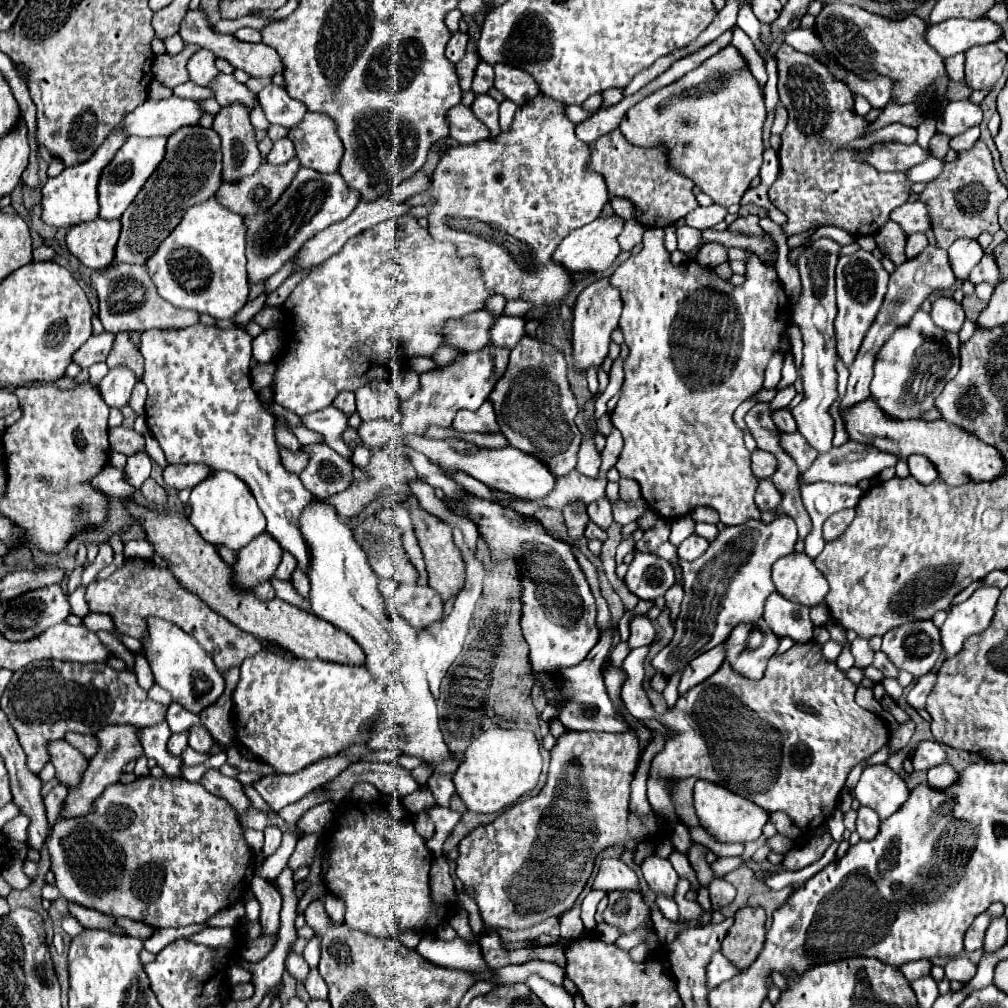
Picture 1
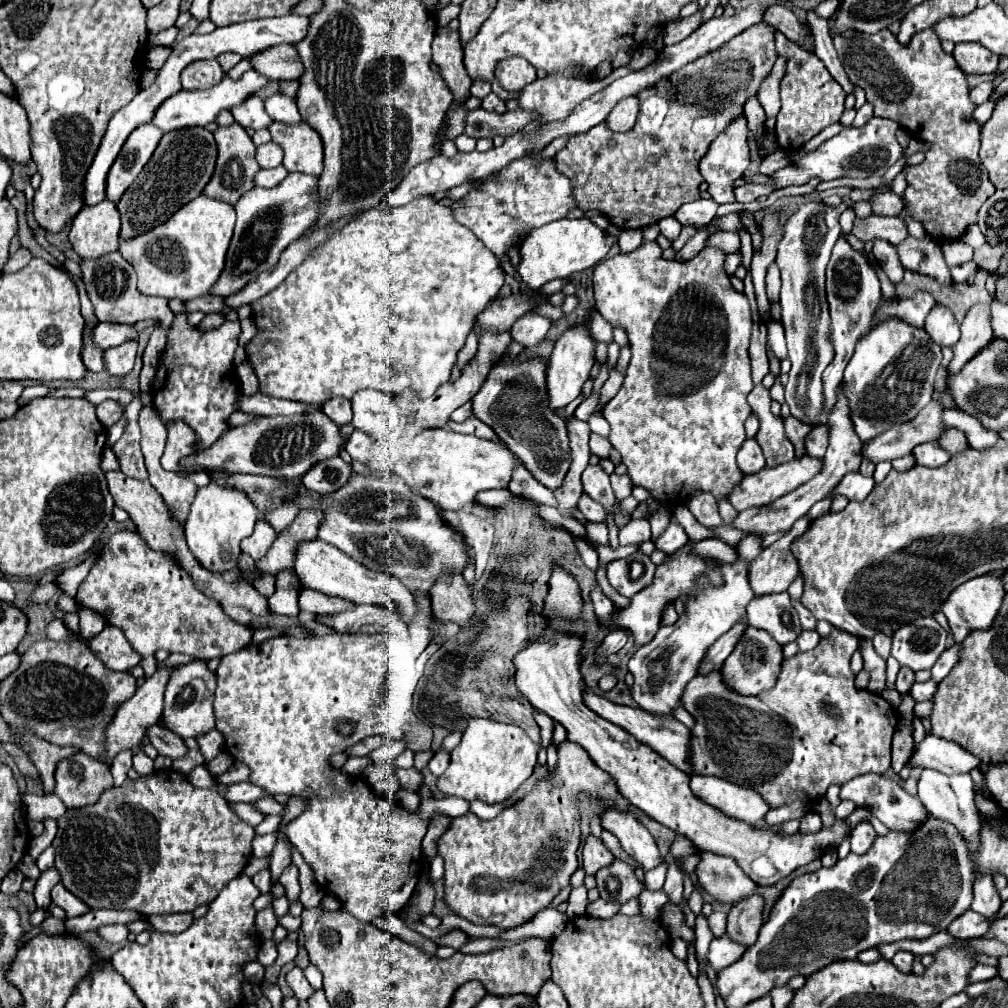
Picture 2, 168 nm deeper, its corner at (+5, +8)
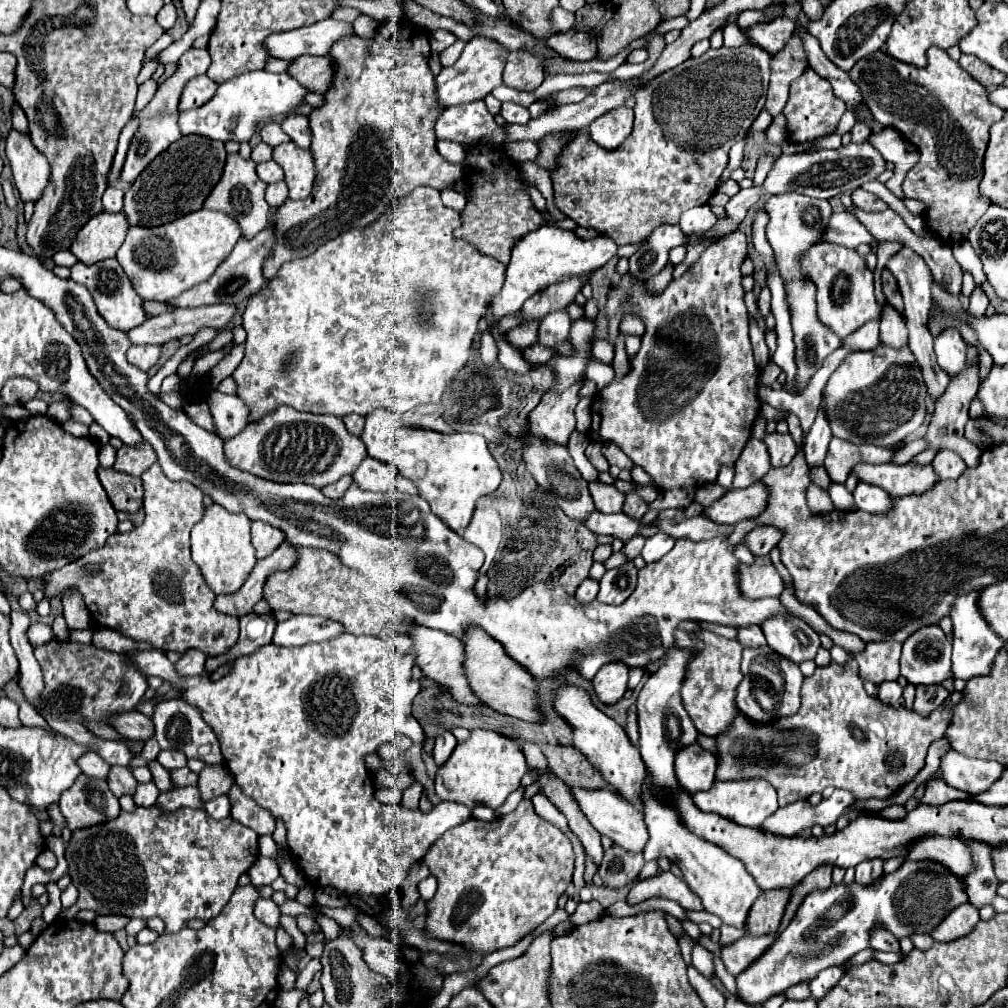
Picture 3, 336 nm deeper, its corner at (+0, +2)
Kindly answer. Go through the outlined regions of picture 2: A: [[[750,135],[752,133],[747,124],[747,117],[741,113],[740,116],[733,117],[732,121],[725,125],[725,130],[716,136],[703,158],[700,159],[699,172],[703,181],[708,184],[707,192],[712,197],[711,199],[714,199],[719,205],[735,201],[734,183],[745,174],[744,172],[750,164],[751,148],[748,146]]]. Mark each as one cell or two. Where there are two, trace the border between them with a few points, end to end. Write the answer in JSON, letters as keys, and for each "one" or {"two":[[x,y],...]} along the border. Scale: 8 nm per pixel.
{"A":"one"}

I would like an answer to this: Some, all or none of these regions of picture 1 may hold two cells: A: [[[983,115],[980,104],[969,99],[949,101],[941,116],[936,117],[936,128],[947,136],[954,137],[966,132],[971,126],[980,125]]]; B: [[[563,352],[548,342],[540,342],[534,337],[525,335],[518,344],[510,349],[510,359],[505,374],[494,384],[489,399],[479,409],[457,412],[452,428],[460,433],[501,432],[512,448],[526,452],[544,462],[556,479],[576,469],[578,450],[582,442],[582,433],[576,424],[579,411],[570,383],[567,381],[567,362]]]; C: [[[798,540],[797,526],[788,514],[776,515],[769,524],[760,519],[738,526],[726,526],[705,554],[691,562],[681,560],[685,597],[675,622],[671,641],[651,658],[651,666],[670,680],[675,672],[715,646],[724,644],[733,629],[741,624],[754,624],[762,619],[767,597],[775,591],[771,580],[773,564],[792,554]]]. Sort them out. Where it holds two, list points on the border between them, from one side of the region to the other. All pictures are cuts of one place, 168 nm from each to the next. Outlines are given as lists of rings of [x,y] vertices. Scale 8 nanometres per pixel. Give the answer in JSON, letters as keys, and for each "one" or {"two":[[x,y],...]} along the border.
{"A":"one","B":{"two":[[489,398],[495,415],[500,431]]},"C":"one"}

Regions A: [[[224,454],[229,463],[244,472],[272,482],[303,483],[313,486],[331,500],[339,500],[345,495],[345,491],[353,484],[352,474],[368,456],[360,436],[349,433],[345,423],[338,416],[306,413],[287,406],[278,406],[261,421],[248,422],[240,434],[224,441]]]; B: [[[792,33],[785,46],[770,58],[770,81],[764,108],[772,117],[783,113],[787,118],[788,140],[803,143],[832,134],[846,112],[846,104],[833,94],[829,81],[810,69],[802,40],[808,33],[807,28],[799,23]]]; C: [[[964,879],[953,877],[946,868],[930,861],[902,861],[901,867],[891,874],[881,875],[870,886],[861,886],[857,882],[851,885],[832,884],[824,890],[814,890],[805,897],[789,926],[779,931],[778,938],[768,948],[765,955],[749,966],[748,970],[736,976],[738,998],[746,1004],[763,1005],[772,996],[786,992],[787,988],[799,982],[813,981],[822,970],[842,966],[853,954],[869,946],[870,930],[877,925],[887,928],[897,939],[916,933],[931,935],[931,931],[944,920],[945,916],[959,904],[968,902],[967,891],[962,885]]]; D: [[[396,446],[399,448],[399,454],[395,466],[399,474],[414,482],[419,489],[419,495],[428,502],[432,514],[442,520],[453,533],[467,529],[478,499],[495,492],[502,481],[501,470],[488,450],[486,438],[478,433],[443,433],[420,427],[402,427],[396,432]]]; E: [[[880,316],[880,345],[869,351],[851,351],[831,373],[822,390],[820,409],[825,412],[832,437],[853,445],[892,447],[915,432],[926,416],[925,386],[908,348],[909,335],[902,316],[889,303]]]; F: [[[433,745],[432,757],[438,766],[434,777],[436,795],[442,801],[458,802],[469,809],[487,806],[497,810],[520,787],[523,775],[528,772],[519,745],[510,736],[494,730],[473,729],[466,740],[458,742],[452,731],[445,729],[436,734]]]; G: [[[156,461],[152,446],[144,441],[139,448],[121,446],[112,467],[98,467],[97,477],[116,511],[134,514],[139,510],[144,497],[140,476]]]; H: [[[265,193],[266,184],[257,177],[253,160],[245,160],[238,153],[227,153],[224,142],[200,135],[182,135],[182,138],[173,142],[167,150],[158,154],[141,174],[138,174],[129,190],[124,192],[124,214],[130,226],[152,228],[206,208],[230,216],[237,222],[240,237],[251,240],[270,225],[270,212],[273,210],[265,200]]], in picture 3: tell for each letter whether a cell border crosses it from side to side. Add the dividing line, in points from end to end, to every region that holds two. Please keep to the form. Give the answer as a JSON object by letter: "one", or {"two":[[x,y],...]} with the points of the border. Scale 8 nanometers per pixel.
{"A":{"two":[[351,475],[345,474],[320,489]]},"B":{"two":[[809,69],[789,85],[783,112]]},"C":"one","D":"one","E":{"two":[[880,345],[889,345],[895,349],[906,346]]},"F":{"two":[[458,742],[444,762],[438,766]]},"G":{"two":[[111,467],[125,473],[139,477]]},"H":{"two":[[228,153],[220,178],[204,200],[202,207]]}}

